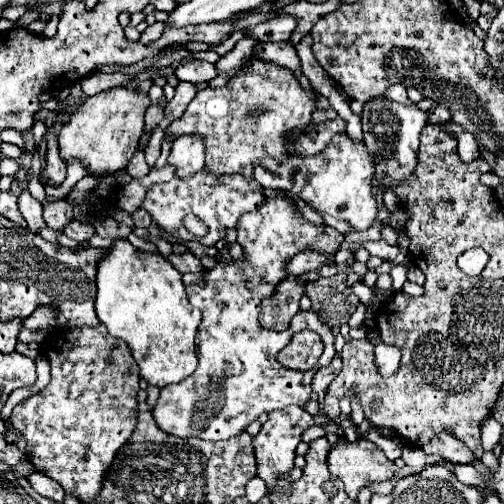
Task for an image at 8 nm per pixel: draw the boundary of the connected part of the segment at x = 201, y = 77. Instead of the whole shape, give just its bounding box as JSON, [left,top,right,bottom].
[174,61,218,83]

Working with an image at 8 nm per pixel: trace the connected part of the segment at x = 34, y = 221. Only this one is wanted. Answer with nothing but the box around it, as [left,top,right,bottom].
[18,191,46,233]

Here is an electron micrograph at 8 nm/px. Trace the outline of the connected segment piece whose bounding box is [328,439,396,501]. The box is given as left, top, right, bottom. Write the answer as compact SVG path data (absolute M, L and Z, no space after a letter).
M360 439L358 443L338 443L328 455L328 469L342 479L350 499L358 499L360 489L370 483L388 481L396 475L394 461L374 443Z

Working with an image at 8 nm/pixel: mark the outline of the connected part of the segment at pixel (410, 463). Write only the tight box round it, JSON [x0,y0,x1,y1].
[401,446,442,473]

